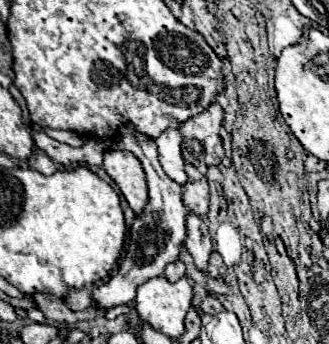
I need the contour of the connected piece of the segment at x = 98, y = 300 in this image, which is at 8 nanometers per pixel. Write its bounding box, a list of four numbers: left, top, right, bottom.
[93,123,187,311]

